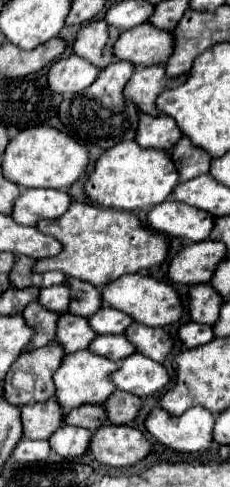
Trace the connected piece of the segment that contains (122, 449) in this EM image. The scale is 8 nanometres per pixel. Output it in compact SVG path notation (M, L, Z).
M105 424L93 432L89 452L99 464L125 468L143 460L151 452L151 442L133 426Z

